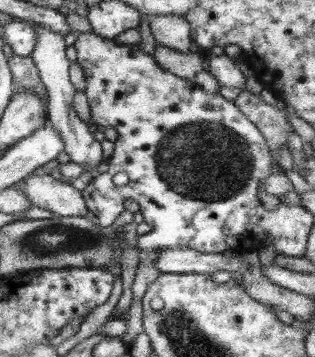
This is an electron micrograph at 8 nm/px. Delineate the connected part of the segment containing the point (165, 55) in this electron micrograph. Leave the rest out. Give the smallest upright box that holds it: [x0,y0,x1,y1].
[152,44,207,80]

